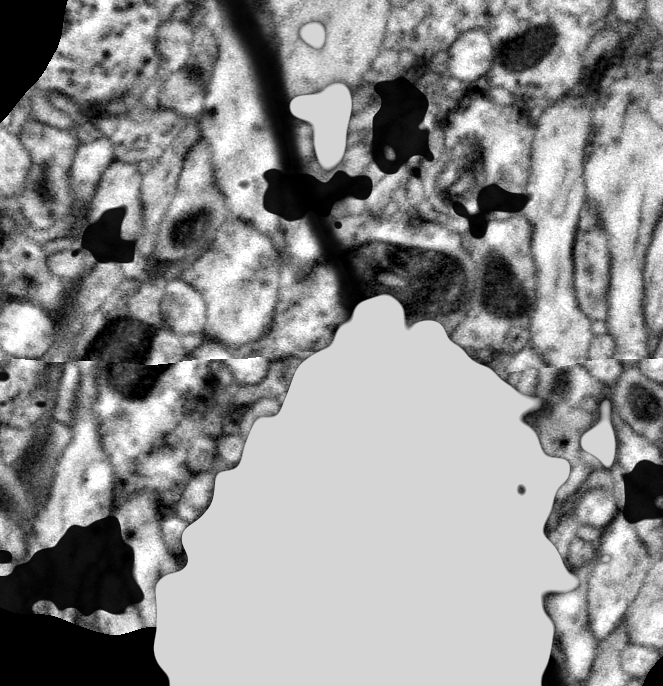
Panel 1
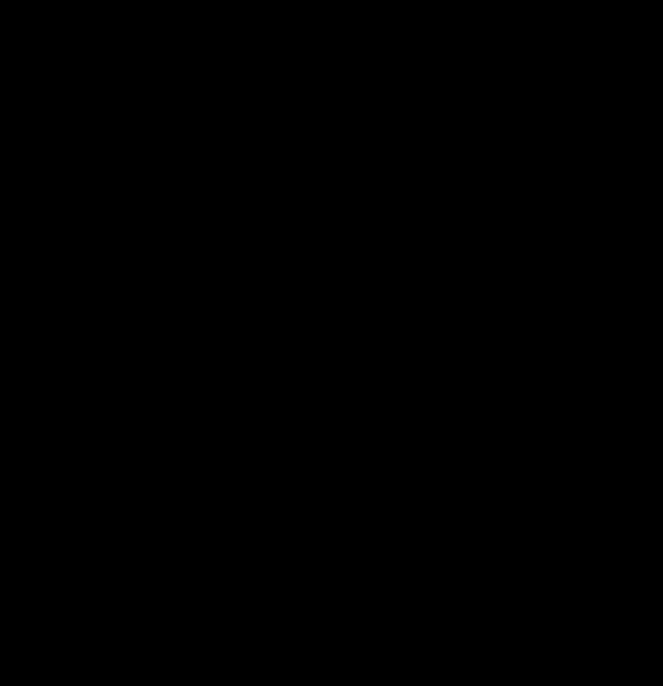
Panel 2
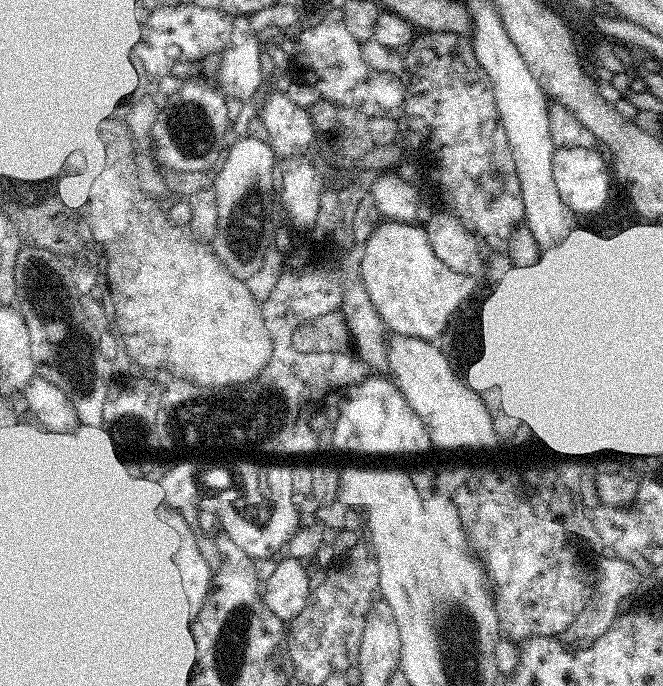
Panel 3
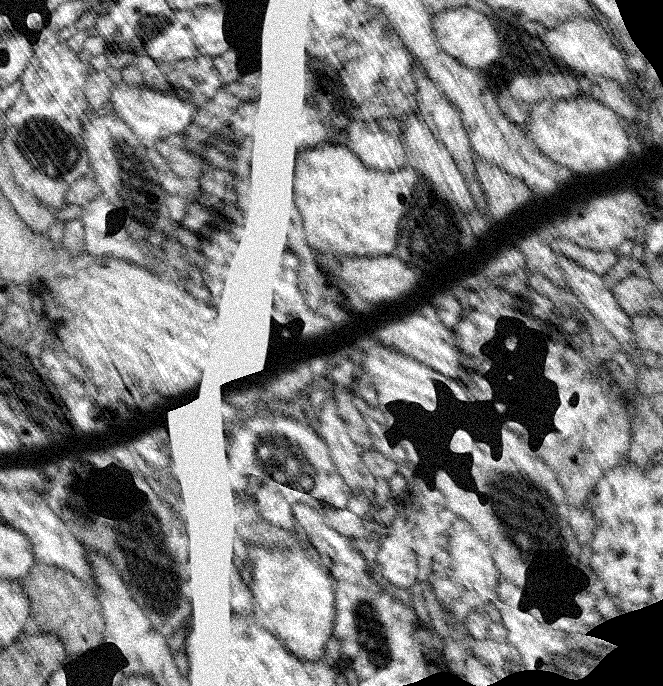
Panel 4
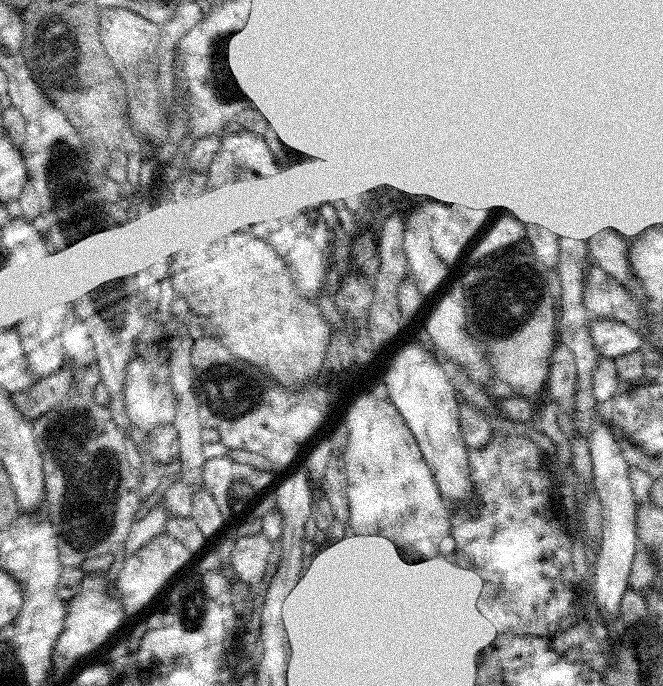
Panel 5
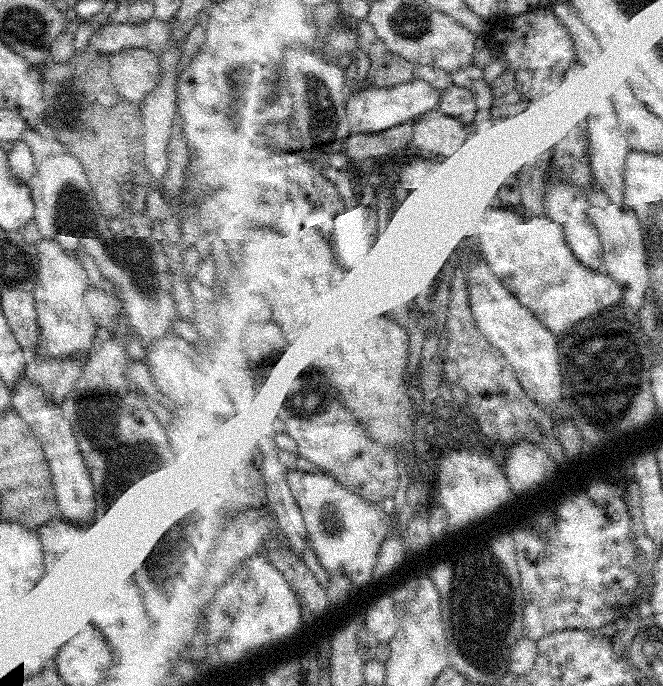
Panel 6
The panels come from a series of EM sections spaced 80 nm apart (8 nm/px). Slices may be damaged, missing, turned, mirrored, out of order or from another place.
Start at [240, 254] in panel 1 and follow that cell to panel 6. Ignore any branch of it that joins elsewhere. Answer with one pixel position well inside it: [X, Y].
[525, 248]

